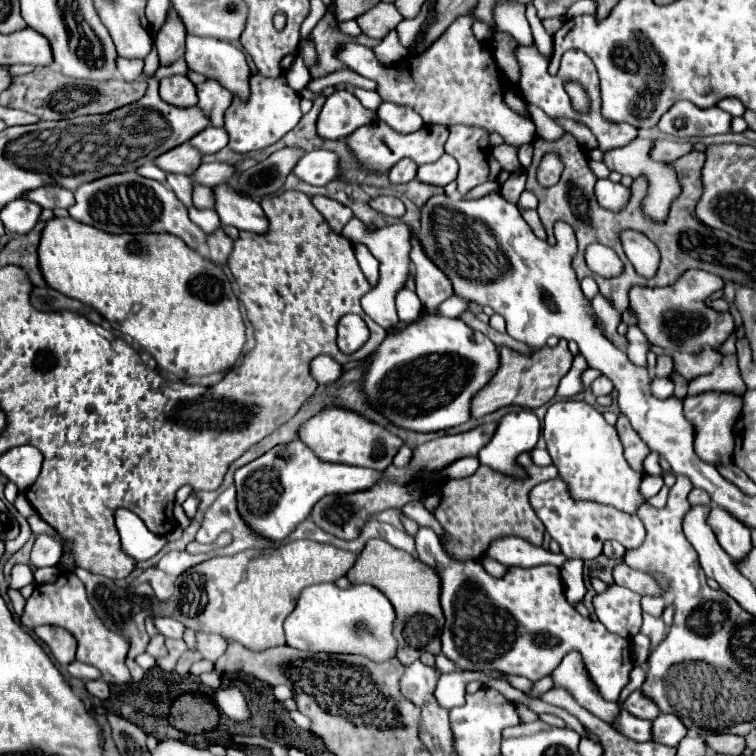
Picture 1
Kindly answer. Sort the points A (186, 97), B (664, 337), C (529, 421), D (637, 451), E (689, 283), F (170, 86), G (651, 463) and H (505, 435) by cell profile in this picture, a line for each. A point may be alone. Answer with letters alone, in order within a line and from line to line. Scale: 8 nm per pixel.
A F
B E
C H
D
G

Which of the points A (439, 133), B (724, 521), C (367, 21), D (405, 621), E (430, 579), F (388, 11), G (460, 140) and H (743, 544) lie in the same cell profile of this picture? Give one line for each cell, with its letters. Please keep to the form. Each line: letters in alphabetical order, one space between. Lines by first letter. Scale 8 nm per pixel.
A
B H
C F
D E
G

